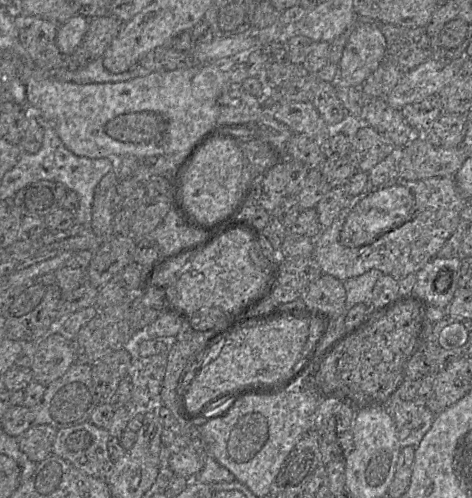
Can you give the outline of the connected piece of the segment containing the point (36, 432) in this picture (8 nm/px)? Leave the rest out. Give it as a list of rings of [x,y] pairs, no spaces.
[[[32,424],[18,436],[20,450],[34,463],[53,455],[57,429],[46,424]]]

